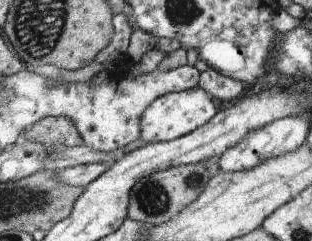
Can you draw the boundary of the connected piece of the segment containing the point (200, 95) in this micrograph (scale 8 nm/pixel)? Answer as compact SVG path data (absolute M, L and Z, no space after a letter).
M193 88L160 96L144 112L141 120L141 138L146 143L172 141L208 123L219 111L220 105L203 88Z

